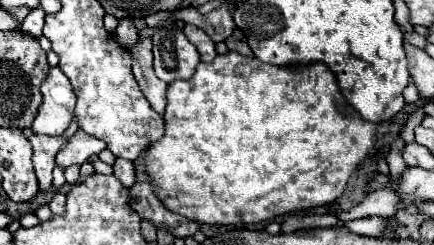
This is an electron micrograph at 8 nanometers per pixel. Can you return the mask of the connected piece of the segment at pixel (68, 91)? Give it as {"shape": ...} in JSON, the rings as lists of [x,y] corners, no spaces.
{"shape":[[[59,67],[49,69],[41,83],[41,93],[43,103],[31,129],[41,135],[61,135],[73,119],[75,93]]]}

